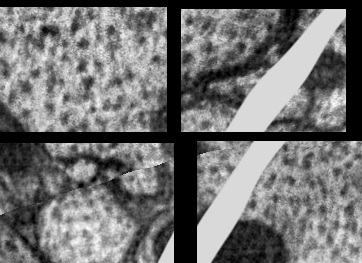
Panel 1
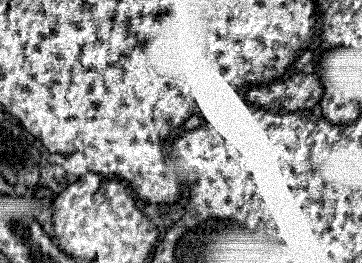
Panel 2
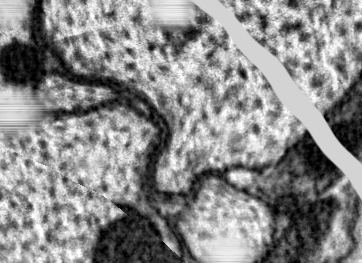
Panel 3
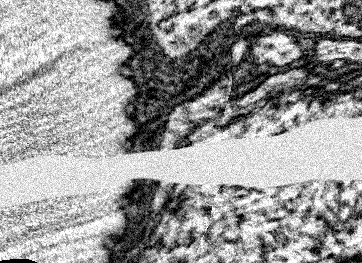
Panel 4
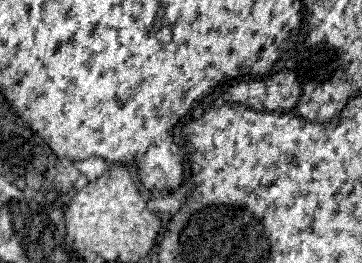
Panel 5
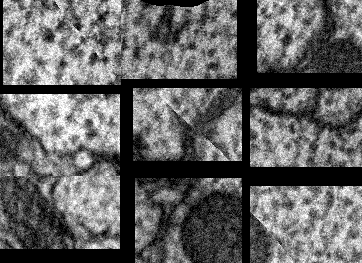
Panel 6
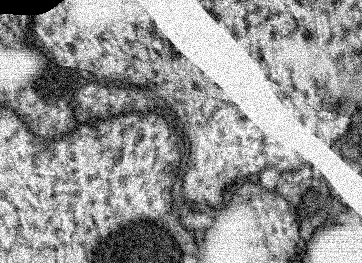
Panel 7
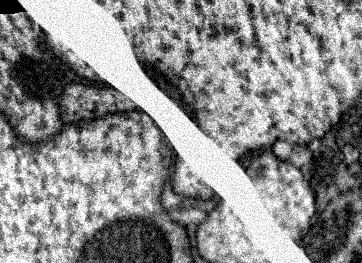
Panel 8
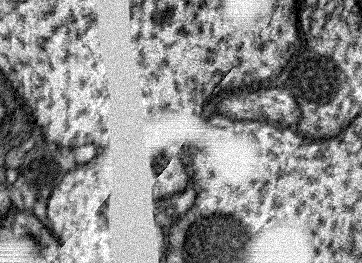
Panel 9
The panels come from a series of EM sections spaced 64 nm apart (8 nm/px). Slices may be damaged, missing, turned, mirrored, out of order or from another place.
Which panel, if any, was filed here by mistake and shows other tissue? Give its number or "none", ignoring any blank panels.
4

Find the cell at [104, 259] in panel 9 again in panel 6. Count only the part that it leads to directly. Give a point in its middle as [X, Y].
[98, 196]

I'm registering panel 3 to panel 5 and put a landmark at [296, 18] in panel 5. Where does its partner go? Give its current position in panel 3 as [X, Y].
[45, 19]

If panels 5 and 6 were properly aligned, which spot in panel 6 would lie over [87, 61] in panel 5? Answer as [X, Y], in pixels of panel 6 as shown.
[79, 47]

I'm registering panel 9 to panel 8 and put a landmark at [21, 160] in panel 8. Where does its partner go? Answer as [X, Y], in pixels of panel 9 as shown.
[331, 154]

